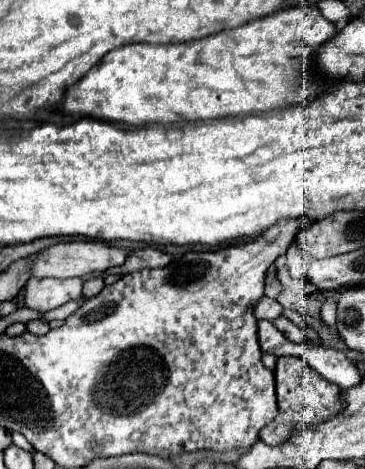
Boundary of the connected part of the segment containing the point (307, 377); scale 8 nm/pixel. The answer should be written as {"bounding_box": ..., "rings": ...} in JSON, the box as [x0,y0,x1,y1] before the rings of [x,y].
{"bounding_box":[260,356,346,446],"rings":[[[296,356],[278,358],[274,378],[276,378],[276,396],[278,396],[278,416],[260,430],[260,440],[270,446],[278,446],[278,444],[286,442],[290,436],[296,434],[298,428],[326,422],[328,418],[340,414],[340,410],[344,410],[344,406],[346,406],[342,388],[338,384],[322,378],[302,358],[296,358]]]}

